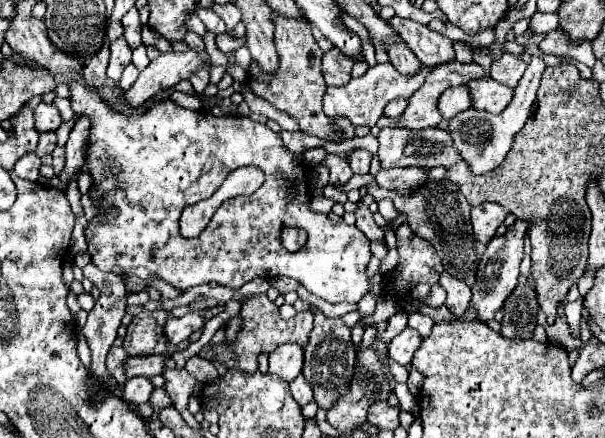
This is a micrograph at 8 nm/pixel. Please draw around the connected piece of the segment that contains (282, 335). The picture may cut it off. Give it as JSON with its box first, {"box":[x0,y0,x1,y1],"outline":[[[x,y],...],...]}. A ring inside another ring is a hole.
{"box":[199,295,313,373],"outline":[[[255,295],[249,301],[245,301],[243,309],[241,309],[241,317],[243,317],[243,329],[237,335],[237,339],[233,341],[233,345],[221,343],[215,349],[205,347],[199,355],[201,357],[217,357],[229,369],[235,367],[235,369],[253,373],[253,371],[257,371],[257,355],[259,353],[263,353],[263,351],[269,353],[269,351],[277,349],[279,345],[291,343],[291,341],[297,343],[297,345],[301,345],[301,347],[305,347],[307,339],[309,339],[309,333],[313,329],[313,317],[311,317],[309,311],[307,313],[297,313],[293,319],[283,319],[279,315],[277,305],[273,301],[269,301],[267,295]]]}

